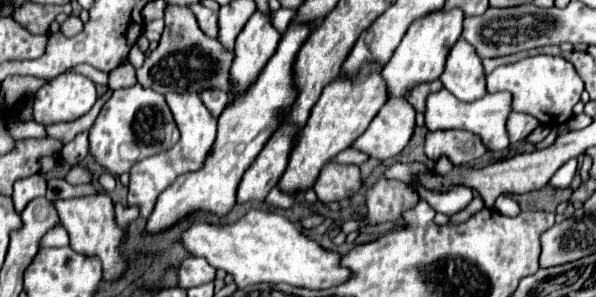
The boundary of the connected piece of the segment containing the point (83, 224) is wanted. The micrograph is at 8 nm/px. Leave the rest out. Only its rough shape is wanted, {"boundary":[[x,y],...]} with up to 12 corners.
{"boundary":[[106,192],[54,200],[70,246],[116,280],[124,232]]}

